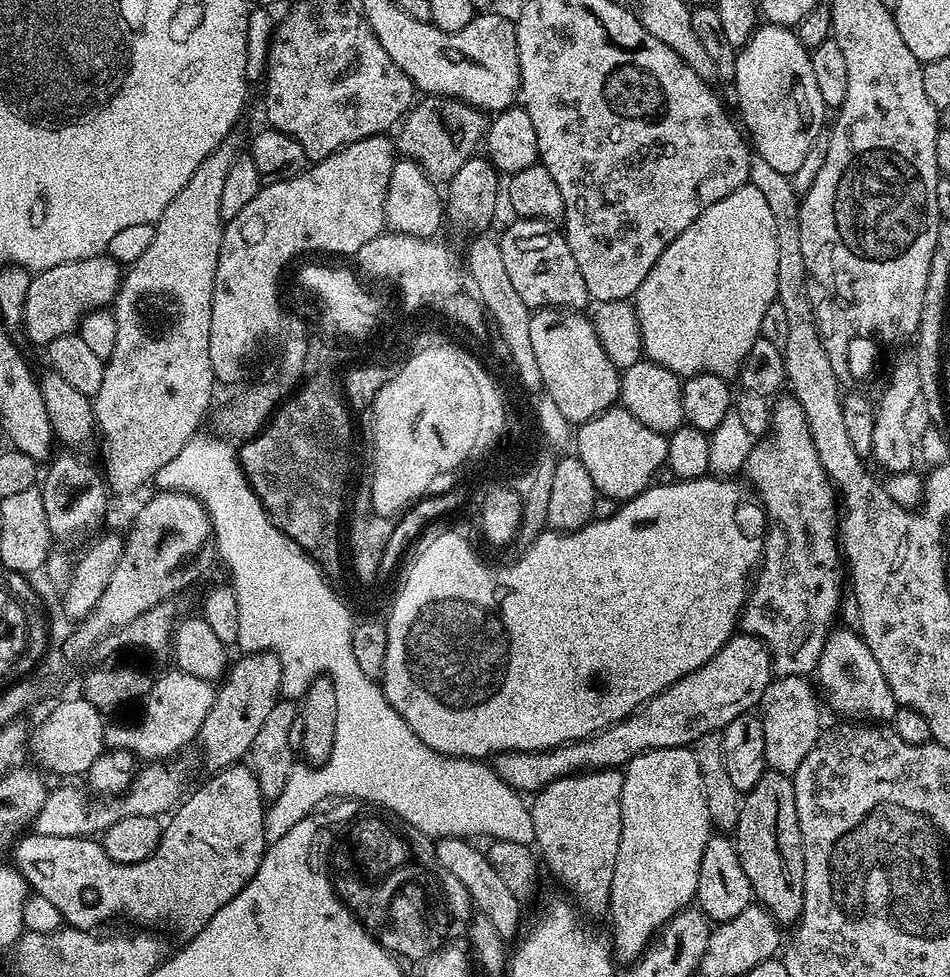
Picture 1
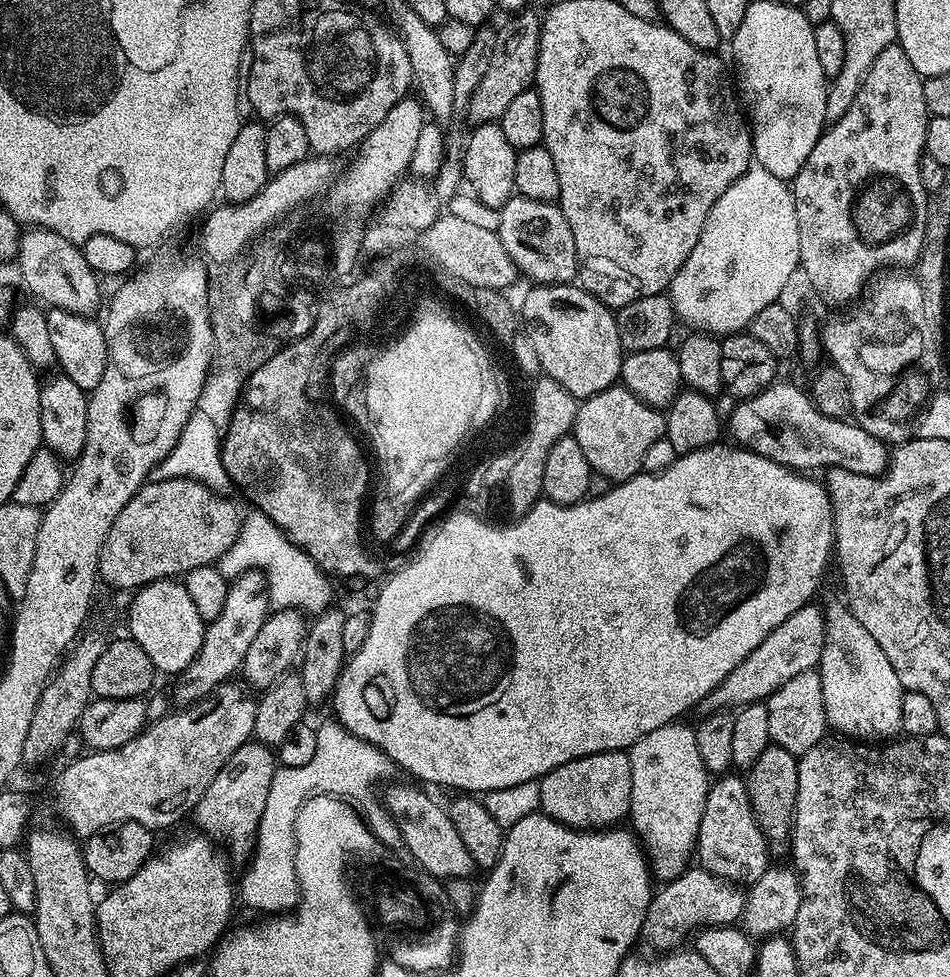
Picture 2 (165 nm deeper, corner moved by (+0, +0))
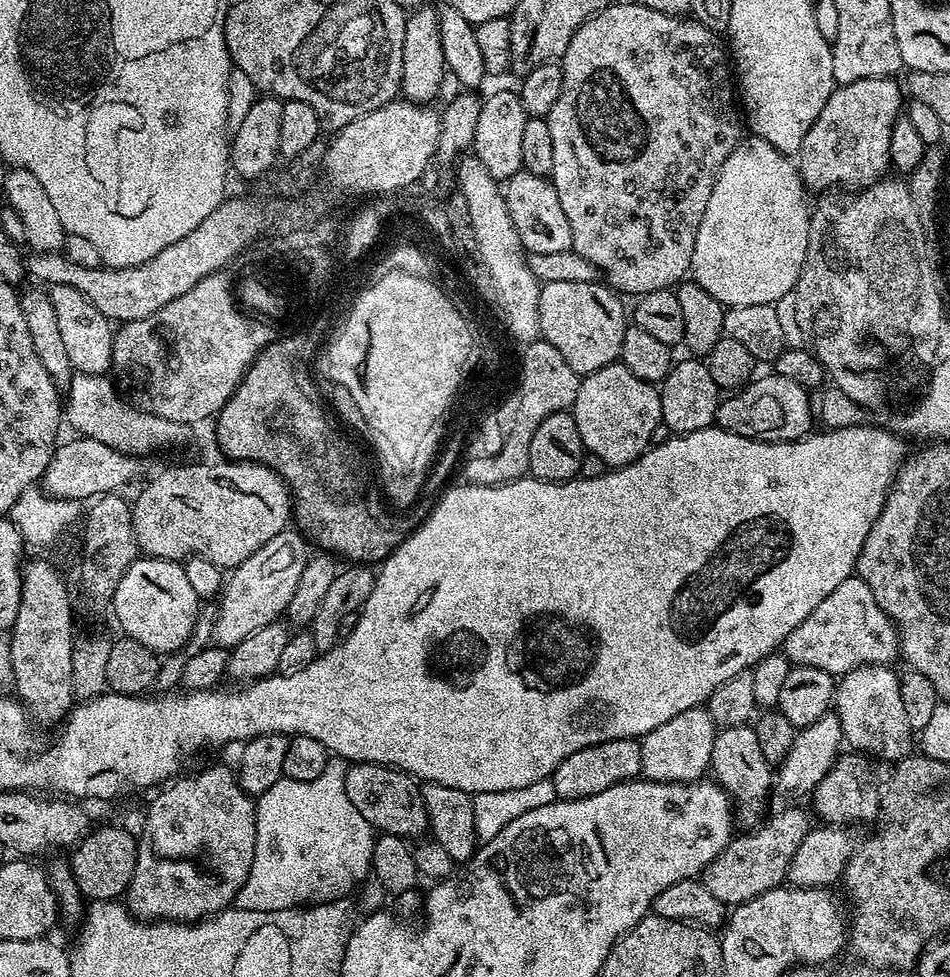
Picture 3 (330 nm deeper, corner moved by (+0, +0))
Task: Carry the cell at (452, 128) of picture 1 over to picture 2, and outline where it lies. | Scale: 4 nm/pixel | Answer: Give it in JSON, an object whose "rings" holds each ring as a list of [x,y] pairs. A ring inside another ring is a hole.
{"rings":[[[521,10],[507,17],[508,21],[504,25],[496,28],[497,41],[494,47],[494,54],[491,55],[490,66],[487,67],[486,74],[482,77],[482,82],[478,83],[472,97],[469,98],[466,105],[466,112],[472,119],[473,125],[491,124],[499,121],[502,114],[506,114],[506,106],[510,106],[514,94],[522,94],[522,90],[533,87],[536,79],[536,63],[538,62],[538,46],[540,45],[540,22],[541,13],[528,12]]]}

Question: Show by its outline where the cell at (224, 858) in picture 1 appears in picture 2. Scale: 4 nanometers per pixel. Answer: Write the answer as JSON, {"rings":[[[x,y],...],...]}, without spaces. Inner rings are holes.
{"rings":[[[259,742],[243,744],[214,774],[214,782],[206,786],[206,794],[196,803],[194,817],[203,835],[213,841],[228,840],[227,851],[241,862],[252,855],[258,822],[262,818],[262,809],[266,807],[266,794],[270,794],[270,782],[278,767],[277,757],[269,745]]]}

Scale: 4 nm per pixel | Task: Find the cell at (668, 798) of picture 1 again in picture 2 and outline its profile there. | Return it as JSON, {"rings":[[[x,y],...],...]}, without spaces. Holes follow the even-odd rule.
{"rings":[[[673,722],[650,730],[642,738],[632,743],[628,752],[632,785],[630,786],[630,810],[628,816],[631,831],[635,832],[649,861],[650,872],[657,881],[667,882],[681,876],[693,859],[697,847],[696,836],[699,834],[699,823],[706,807],[706,798],[710,785],[710,773],[705,768],[698,754],[698,738],[695,727],[687,728],[684,722]]]}

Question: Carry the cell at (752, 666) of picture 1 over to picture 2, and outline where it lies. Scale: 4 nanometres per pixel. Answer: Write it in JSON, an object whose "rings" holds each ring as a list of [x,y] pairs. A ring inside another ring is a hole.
{"rings":[[[816,602],[806,603],[794,610],[786,622],[770,630],[770,634],[766,634],[766,638],[754,646],[750,655],[738,662],[730,674],[726,674],[724,680],[702,701],[703,707],[708,710],[735,710],[743,708],[745,704],[764,702],[774,694],[774,690],[778,690],[778,686],[790,682],[794,674],[813,671],[819,665],[822,654],[824,611]]]}

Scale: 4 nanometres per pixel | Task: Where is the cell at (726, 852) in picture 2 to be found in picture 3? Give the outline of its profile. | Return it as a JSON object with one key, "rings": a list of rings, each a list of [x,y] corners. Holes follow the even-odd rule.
{"rings":[[[728,727],[719,729],[711,751],[709,769],[713,779],[731,798],[734,805],[734,818],[737,825],[750,830],[757,827],[765,817],[764,802],[768,798],[770,784],[774,782],[771,765],[766,762],[765,755],[758,743],[755,727]]]}

